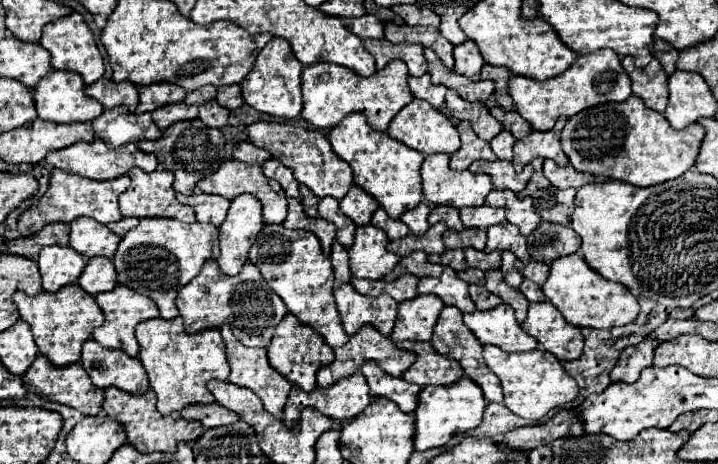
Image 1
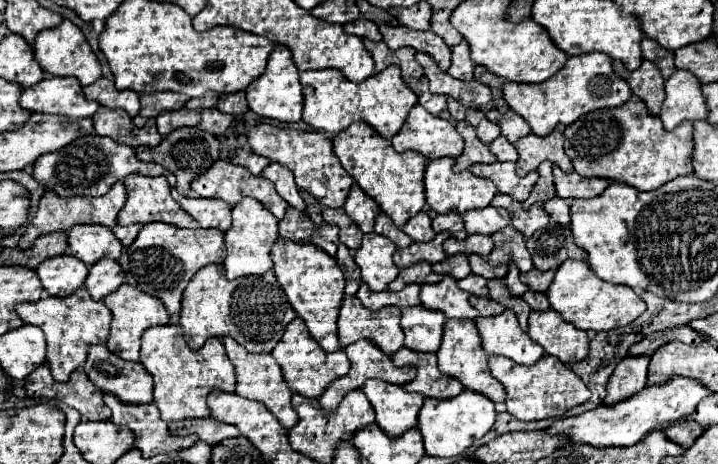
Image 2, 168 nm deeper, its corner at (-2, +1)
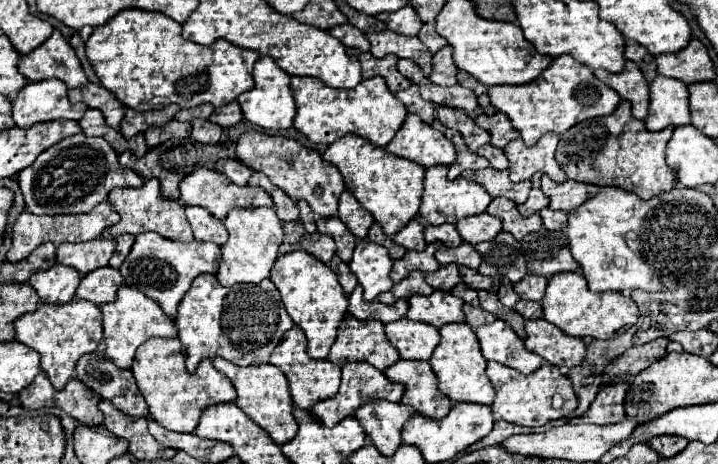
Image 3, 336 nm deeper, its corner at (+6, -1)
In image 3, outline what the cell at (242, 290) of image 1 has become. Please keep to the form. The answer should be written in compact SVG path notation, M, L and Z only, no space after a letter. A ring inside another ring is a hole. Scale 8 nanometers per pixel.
M199 275L179 303L175 325L183 343L187 371L191 373L203 359L215 357L223 357L241 367L267 363L285 331L293 327L293 319L287 315L271 279L263 279L259 285L241 283L221 287L215 275Z

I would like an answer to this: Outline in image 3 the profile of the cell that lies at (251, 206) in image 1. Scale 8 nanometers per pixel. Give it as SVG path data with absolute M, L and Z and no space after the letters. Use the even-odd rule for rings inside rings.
M257 207L257 209L233 209L225 217L223 225L229 231L229 241L221 247L223 257L219 263L217 279L221 285L231 287L235 283L261 283L265 277L269 277L279 245L283 243L283 229L281 221L277 219L277 213L273 207Z

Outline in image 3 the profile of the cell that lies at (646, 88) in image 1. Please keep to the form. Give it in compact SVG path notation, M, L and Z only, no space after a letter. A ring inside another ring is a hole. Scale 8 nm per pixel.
M625 63L621 73L609 73L605 69L593 71L597 79L605 81L617 95L631 103L631 113L635 119L645 119L649 111L649 85L635 63Z

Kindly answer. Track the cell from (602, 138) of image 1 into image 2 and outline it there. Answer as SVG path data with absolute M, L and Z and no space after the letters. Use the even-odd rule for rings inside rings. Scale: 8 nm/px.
M637 95L621 107L591 111L565 129L565 153L579 175L607 177L639 191L653 191L679 175L689 175L693 171L693 149L691 121L667 131L659 117L647 113L645 103Z

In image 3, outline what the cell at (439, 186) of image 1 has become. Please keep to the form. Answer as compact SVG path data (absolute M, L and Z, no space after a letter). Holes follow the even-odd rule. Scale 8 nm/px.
M435 165L435 167L425 171L425 189L423 189L423 199L421 199L419 215L429 225L457 223L463 217L471 217L471 215L483 213L489 203L491 203L491 197L489 197L489 193L479 183L467 181L463 177L457 177L455 181L449 181L445 165Z

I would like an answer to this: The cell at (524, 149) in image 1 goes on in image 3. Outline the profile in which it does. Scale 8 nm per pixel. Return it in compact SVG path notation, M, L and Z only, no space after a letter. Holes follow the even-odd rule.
M557 133L543 135L543 139L533 147L527 147L523 143L523 139L515 139L515 141L507 143L503 151L509 159L509 177L511 177L511 181L519 183L519 181L531 179L533 173L545 173L553 181L563 183L567 179L567 175L563 173L563 169L555 161L557 143L559 143Z

